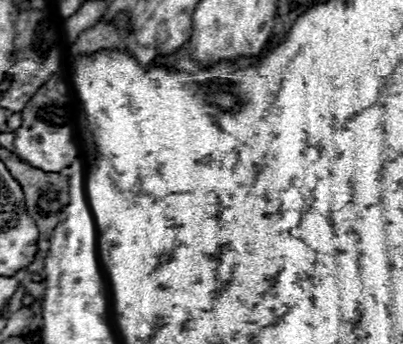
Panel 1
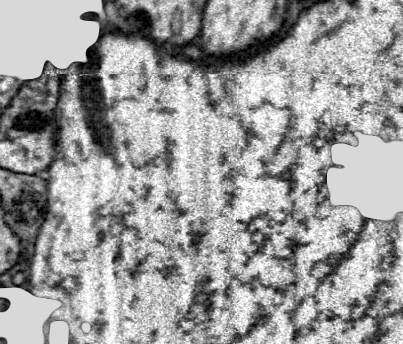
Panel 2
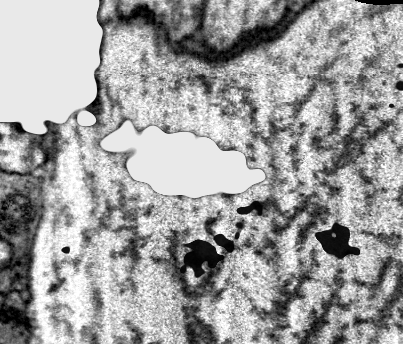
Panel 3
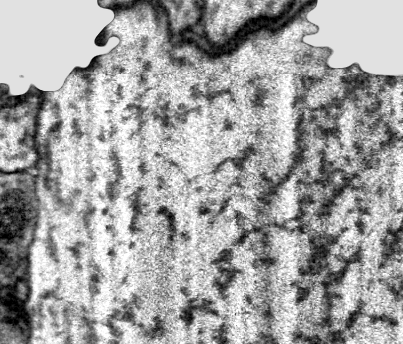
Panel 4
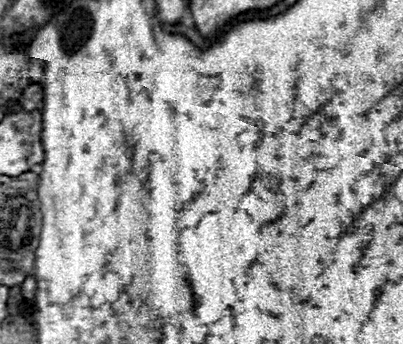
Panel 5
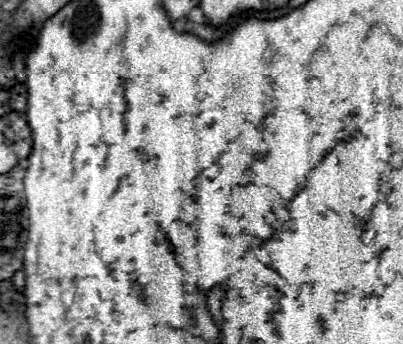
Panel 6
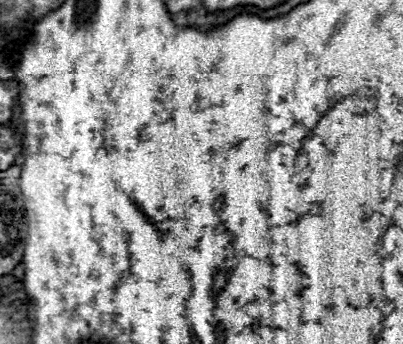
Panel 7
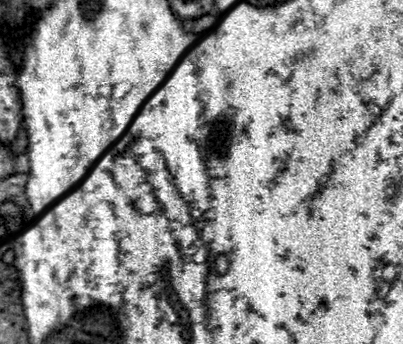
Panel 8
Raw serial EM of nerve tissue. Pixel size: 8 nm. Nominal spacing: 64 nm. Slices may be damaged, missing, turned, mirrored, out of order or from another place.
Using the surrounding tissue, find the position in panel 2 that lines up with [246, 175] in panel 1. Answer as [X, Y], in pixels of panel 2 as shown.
[253, 173]

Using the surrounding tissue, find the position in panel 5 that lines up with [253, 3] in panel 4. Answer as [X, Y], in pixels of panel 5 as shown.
[243, 1]

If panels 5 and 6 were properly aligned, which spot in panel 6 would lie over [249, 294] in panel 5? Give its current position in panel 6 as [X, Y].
[239, 292]

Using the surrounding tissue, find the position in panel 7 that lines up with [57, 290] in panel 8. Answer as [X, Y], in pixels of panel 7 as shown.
[65, 298]

